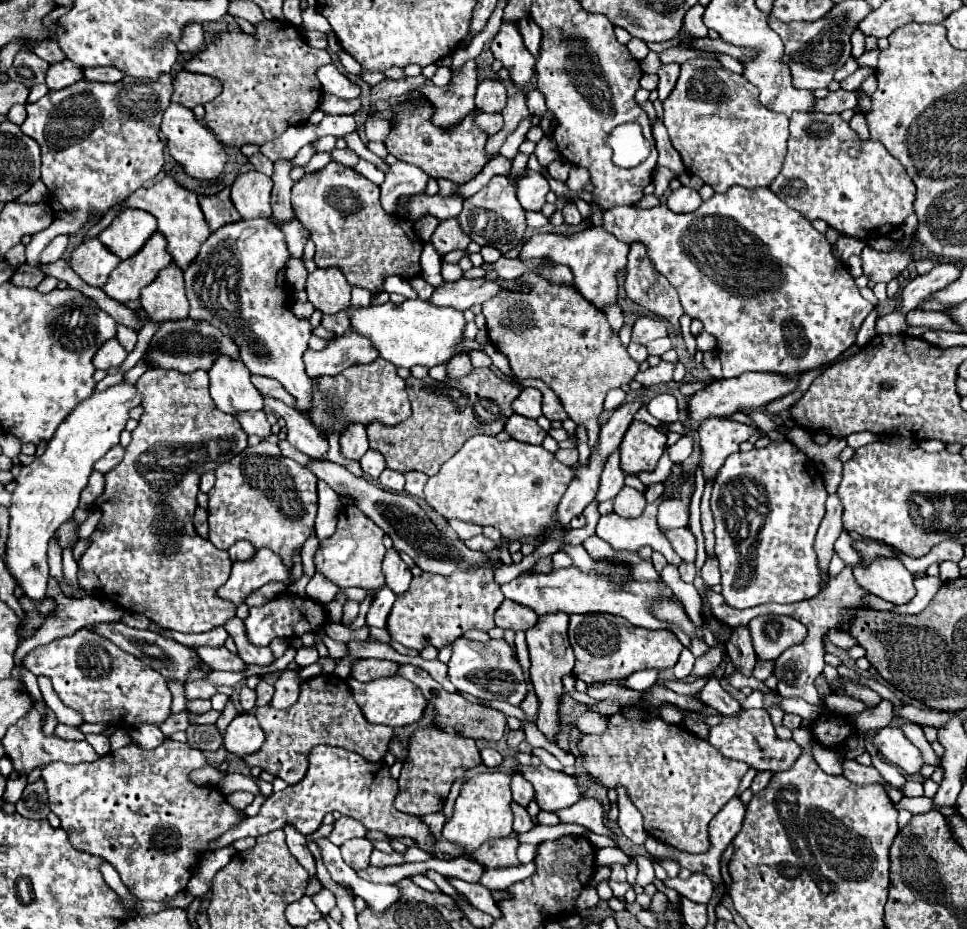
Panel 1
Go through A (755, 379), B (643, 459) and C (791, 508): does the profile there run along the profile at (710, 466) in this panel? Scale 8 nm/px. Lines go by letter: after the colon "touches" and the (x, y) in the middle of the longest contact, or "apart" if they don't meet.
A: touches (714, 416)
B: apart
C: touches (723, 464)

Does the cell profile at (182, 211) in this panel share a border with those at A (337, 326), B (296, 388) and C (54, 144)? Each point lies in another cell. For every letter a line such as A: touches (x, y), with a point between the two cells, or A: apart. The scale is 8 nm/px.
A: apart
B: touches (198, 252)
C: touches (133, 192)

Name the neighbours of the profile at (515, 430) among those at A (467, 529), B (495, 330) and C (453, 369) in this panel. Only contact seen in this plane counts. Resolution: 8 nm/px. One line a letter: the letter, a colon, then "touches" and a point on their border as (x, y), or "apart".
A: apart
B: apart
C: apart

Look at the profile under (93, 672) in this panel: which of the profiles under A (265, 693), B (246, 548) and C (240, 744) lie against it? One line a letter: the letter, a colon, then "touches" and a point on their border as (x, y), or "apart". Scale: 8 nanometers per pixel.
A: apart
B: apart
C: apart

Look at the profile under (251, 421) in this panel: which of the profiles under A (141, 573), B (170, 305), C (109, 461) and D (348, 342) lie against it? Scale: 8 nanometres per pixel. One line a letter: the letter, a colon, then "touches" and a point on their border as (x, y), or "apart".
A: touches (241, 426)
B: apart
C: apart
D: apart

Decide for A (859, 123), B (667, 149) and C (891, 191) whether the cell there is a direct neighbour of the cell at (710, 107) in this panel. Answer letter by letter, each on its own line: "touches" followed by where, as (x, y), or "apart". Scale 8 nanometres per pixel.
A: apart
B: touches (673, 146)
C: touches (785, 152)

